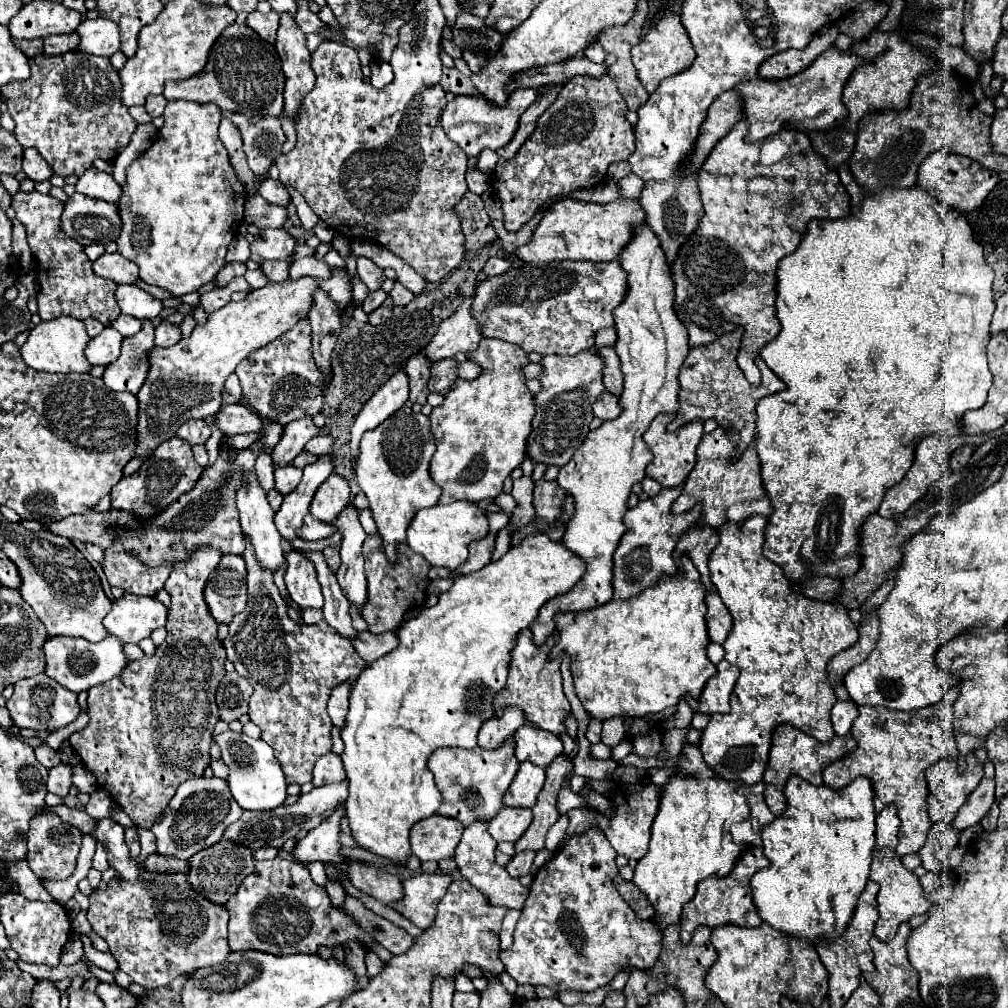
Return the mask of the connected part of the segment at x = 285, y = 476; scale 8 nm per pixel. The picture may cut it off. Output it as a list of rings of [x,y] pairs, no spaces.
[[[286,465],[286,467],[276,469],[274,475],[276,475],[276,491],[292,493],[302,479],[302,469],[298,469],[294,465]]]

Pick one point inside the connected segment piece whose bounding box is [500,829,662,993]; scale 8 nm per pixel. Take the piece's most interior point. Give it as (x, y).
(576, 932)

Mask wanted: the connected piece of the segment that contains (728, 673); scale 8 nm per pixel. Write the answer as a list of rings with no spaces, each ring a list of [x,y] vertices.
[[[728,661],[718,663],[718,673],[704,685],[698,699],[688,697],[688,703],[694,711],[702,713],[728,713],[730,711],[730,693],[738,679],[738,667],[732,667]]]

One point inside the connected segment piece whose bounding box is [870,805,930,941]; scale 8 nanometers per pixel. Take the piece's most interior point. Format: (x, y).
(900, 897)

